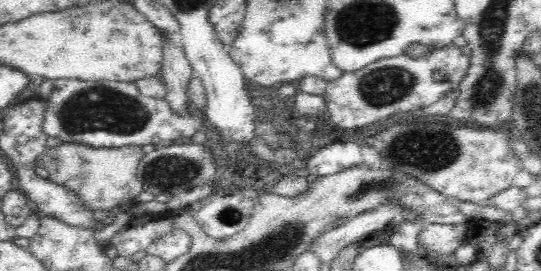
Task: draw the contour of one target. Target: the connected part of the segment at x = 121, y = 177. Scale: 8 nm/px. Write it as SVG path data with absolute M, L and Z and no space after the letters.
M64 143L45 150L40 160L48 172L48 179L58 186L76 194L78 201L89 210L108 212L113 208L128 208L135 204L142 192L142 183L138 180L138 164L143 158L143 147L93 148L83 144Z

